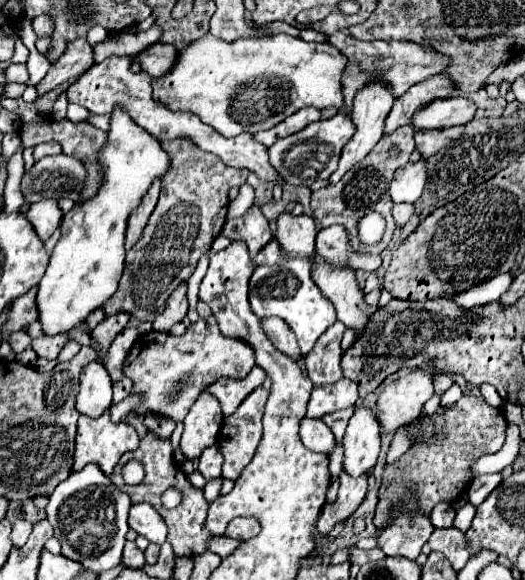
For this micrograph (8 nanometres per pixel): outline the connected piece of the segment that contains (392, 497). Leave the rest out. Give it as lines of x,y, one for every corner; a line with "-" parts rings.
463,396
453,406
439,408
433,416
423,414
411,422
407,430
415,430
415,446
411,446
399,460
385,466
373,520
379,530
391,522
391,512
397,510
397,506
405,508
411,500
417,500
417,514
429,516
439,502
451,504
463,498
475,478
471,466
481,456
493,454
503,446
507,420
501,408
489,406
483,398

